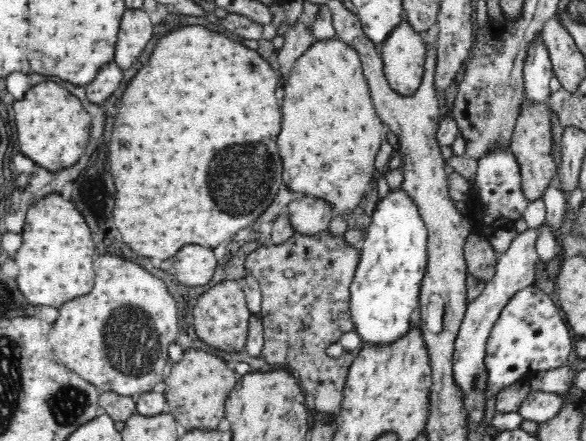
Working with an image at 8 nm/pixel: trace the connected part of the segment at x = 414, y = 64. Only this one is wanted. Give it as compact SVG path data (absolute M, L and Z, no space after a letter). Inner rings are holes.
M404 19L378 48L388 85L401 96L414 95L425 69L426 44L421 34Z

